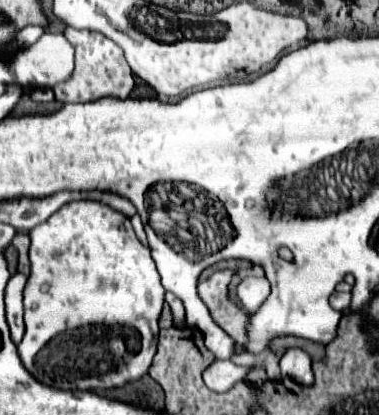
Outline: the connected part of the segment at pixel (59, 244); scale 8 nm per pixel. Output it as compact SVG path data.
M80 200L62 206L50 220L36 226L30 240L32 270L24 288L26 334L18 344L24 368L38 382L58 390L118 388L144 376L156 354L152 348L156 348L164 290L150 250L140 244L130 220L106 204Z

